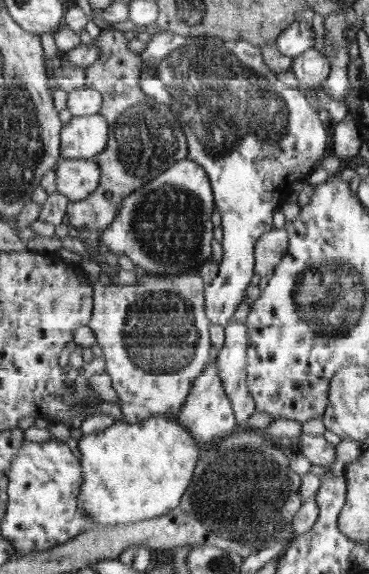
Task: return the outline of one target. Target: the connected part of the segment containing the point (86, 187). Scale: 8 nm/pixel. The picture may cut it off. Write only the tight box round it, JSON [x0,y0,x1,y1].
[55,157,101,203]

